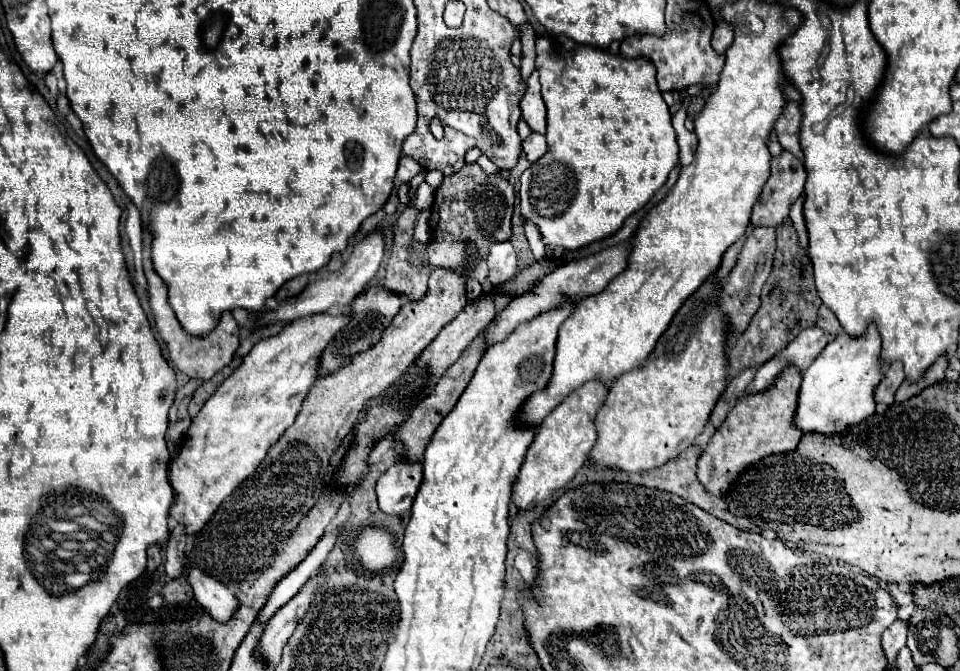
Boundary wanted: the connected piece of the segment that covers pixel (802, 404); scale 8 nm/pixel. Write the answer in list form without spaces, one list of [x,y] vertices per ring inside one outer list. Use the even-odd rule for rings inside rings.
[[[868,324],[866,334],[856,338],[848,336],[846,332],[840,332],[802,376],[796,426],[802,432],[836,434],[872,416],[876,404],[874,390],[880,384],[880,378],[884,376],[880,350],[882,342],[876,324]]]

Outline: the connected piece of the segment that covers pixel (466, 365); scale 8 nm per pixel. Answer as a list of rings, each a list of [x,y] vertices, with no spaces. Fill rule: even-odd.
[[[480,332],[478,338],[472,340],[472,344],[464,350],[464,354],[460,354],[460,358],[458,358],[458,360],[442,374],[442,378],[438,380],[438,384],[436,384],[436,386],[434,386],[434,388],[432,388],[432,390],[430,390],[430,392],[414,406],[414,408],[412,408],[410,418],[396,430],[394,438],[402,438],[402,440],[404,440],[406,456],[408,456],[410,460],[422,460],[426,444],[430,442],[434,430],[436,430],[438,424],[444,420],[444,416],[456,406],[460,394],[464,392],[464,388],[468,386],[470,378],[474,376],[474,370],[476,370],[480,358],[482,358],[484,350],[486,350],[486,338],[484,338],[484,332]]]

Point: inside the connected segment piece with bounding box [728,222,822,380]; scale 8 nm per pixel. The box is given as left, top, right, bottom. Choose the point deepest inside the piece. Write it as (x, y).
(790, 302)

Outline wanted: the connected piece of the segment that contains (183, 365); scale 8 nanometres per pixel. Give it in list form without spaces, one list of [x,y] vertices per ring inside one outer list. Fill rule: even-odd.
[[[144,226],[142,228],[142,254],[144,254],[144,274],[148,280],[149,304],[152,308],[154,320],[156,320],[156,328],[160,332],[160,336],[164,338],[166,346],[168,346],[168,356],[172,358],[172,362],[176,364],[178,370],[182,370],[184,374],[188,374],[190,378],[202,378],[202,380],[210,380],[216,372],[220,372],[224,366],[228,366],[232,362],[232,356],[240,344],[240,328],[236,324],[236,320],[232,318],[230,312],[224,312],[220,316],[218,326],[206,334],[206,336],[192,336],[188,332],[184,332],[184,328],[180,326],[174,310],[168,304],[168,288],[162,282],[162,278],[156,274],[156,270],[152,268],[152,260],[150,260],[150,242],[152,242],[152,232]]]

